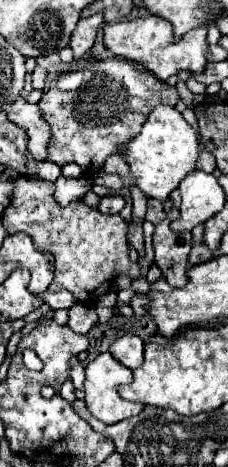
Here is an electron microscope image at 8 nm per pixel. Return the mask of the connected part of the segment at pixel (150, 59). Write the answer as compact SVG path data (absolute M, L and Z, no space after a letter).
M140 16L134 20L114 22L104 26L104 44L106 48L116 54L124 56L136 62L142 62L150 72L154 72L156 78L168 80L172 74L178 74L180 70L188 72L202 72L208 64L208 42L206 42L206 26L198 26L190 32L186 32L178 42L174 40L174 30L170 28L168 20L160 16Z

